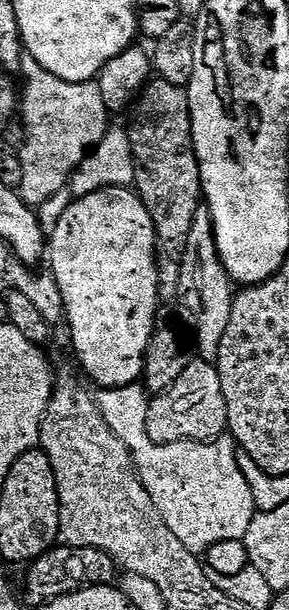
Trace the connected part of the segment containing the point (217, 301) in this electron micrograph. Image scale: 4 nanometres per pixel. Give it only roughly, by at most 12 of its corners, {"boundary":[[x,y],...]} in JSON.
{"boundary":[[197,210],[177,293],[200,360],[216,362],[235,285],[213,220]]}

